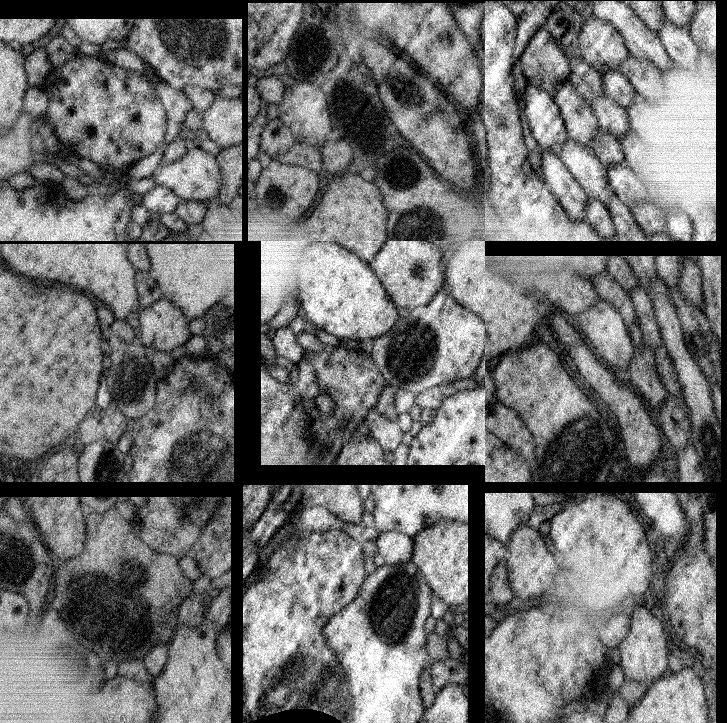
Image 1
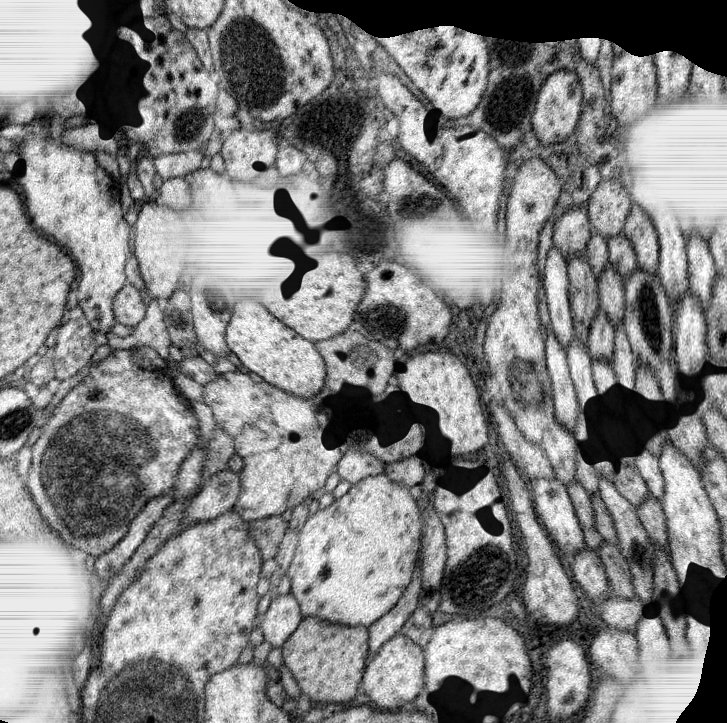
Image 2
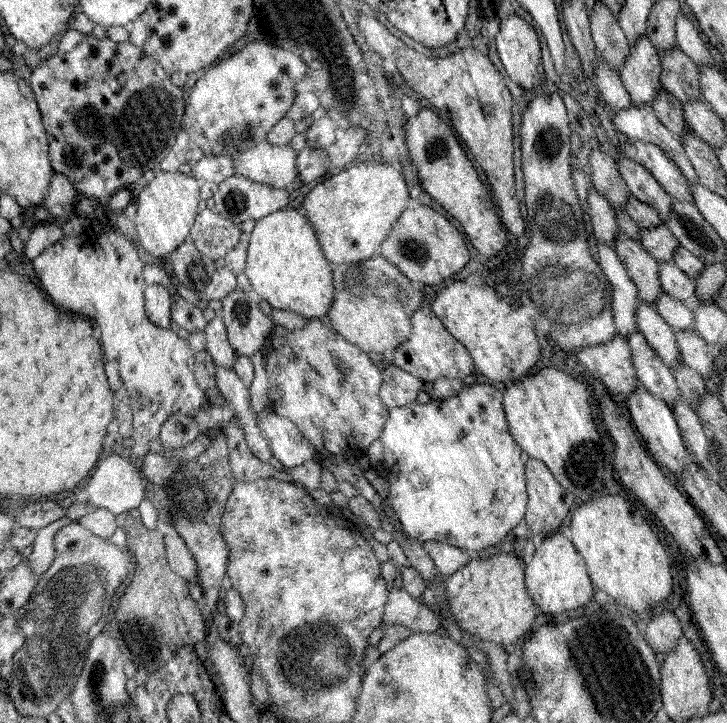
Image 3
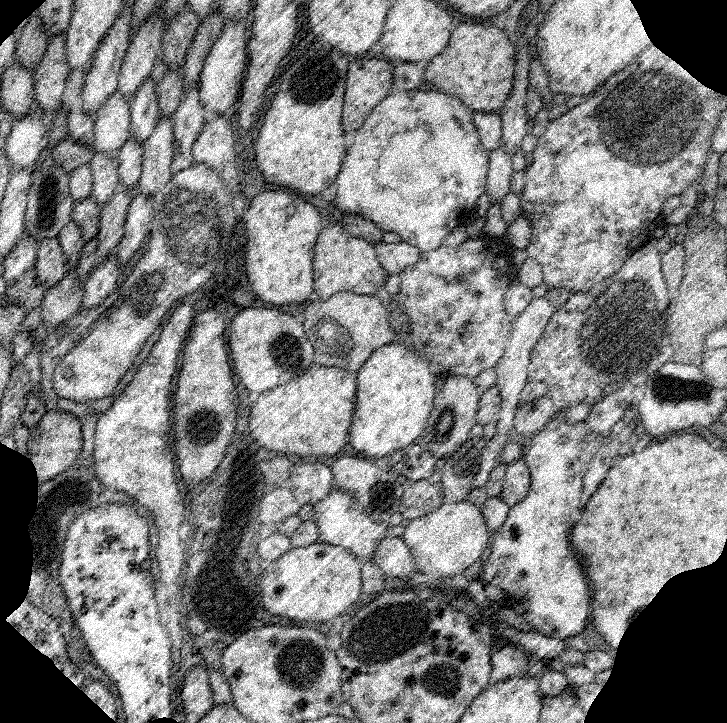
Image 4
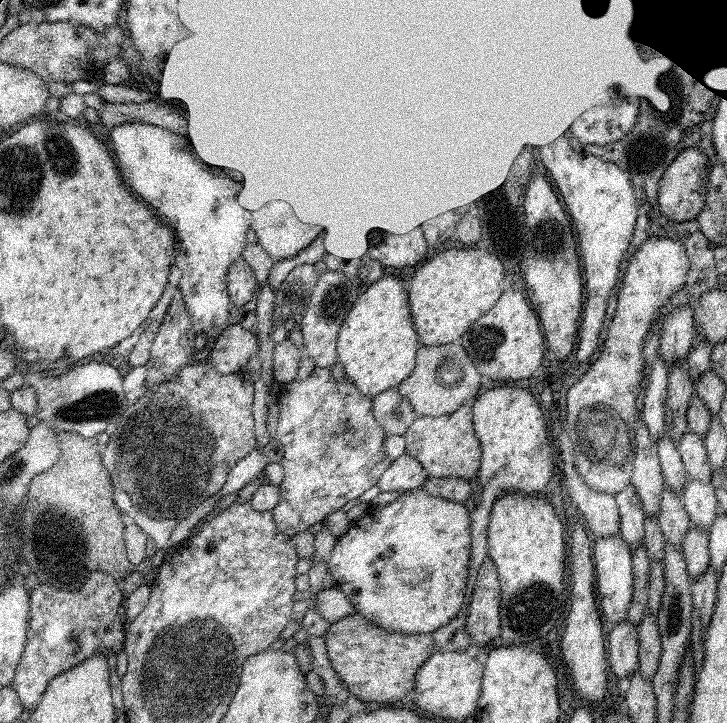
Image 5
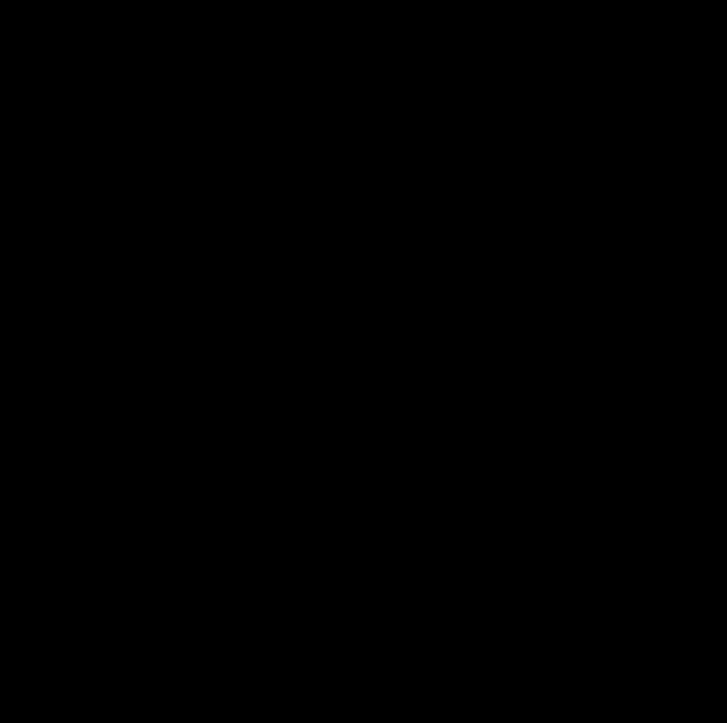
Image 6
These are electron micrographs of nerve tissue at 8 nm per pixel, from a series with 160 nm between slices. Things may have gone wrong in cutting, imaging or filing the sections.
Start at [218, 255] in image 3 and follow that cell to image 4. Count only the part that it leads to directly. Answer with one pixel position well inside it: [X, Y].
[420, 496]

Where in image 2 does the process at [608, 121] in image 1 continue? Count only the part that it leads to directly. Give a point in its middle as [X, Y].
[611, 292]

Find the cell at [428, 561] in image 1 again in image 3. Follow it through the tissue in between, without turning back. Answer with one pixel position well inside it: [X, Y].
[489, 600]

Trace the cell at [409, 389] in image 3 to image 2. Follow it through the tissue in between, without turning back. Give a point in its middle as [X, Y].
[355, 467]

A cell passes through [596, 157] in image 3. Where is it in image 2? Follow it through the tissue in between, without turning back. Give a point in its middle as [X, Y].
[609, 207]

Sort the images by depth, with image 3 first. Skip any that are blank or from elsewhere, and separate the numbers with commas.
3, 4, 5, 2, 1

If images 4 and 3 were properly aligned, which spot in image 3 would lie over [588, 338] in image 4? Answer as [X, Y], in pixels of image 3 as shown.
[212, 468]

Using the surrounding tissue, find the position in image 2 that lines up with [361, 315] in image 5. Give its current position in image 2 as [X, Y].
[239, 326]

